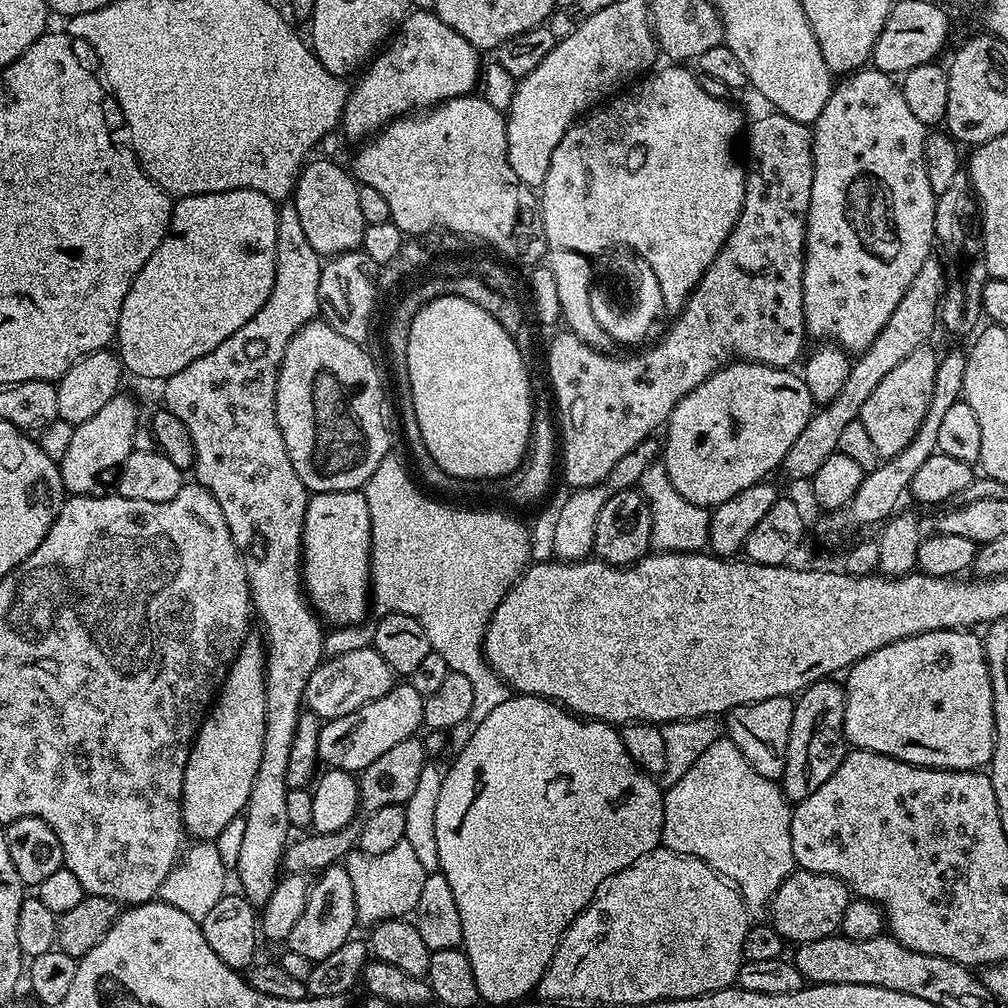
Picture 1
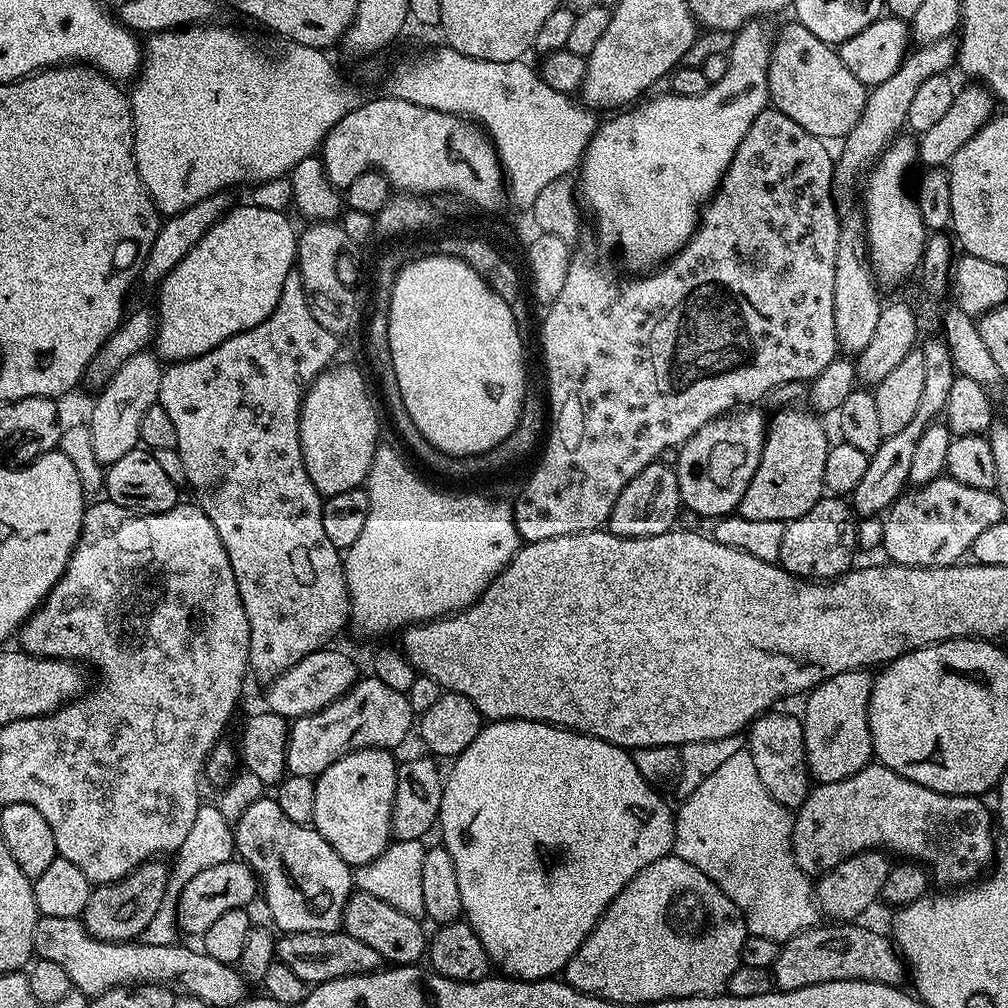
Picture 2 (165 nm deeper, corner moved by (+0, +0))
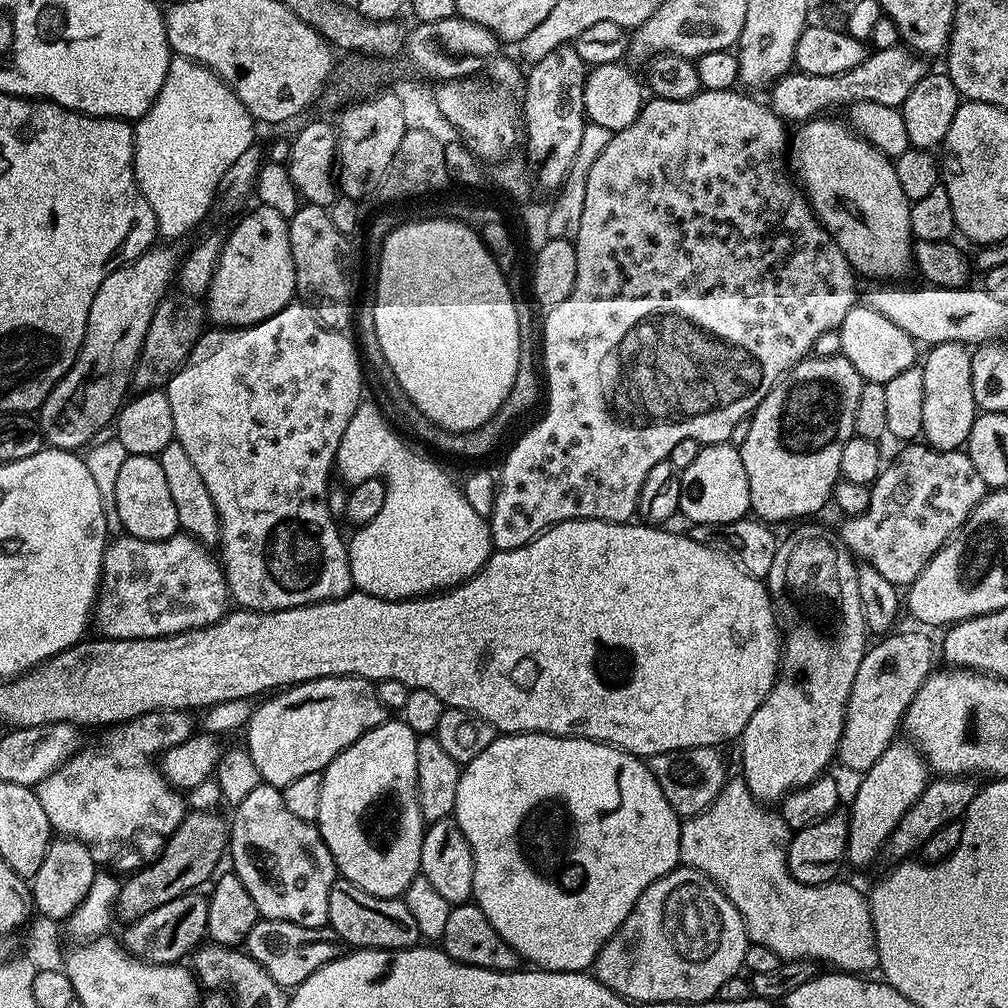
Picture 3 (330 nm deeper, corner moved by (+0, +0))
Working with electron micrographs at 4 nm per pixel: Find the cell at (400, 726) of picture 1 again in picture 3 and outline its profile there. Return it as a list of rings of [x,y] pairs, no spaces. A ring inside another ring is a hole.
[[[361,676],[318,678],[305,684],[285,687],[261,699],[253,707],[246,727],[248,733],[246,751],[253,759],[261,781],[265,784],[273,784],[274,787],[282,790],[290,782],[294,782],[294,778],[302,778],[302,774],[323,773],[339,752],[358,742],[362,734],[374,730],[383,724],[385,719],[386,709],[376,694],[376,685],[373,681]]]

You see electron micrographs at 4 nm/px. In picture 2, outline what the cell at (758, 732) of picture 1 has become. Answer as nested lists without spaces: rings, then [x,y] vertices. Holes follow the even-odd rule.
[[[769,710],[756,717],[746,732],[746,751],[754,758],[754,766],[758,766],[758,778],[762,778],[762,786],[782,807],[789,810],[798,810],[806,802],[810,791],[810,777],[808,774],[808,763],[804,753],[804,725],[801,717],[787,716],[780,710]]]

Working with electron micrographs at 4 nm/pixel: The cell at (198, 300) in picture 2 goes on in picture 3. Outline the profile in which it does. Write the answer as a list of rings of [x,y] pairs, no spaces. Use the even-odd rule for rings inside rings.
[[[256,206],[253,212],[248,212],[236,225],[232,228],[232,233],[226,236],[221,246],[220,256],[216,262],[216,269],[213,270],[213,278],[209,284],[206,293],[206,316],[213,325],[223,326],[226,328],[248,328],[252,324],[262,322],[266,318],[270,318],[274,314],[278,314],[278,310],[282,310],[287,304],[293,303],[296,296],[296,275],[294,274],[294,258],[290,254],[290,234],[288,233],[288,220],[282,214],[278,214],[276,210],[268,209],[263,206]]]

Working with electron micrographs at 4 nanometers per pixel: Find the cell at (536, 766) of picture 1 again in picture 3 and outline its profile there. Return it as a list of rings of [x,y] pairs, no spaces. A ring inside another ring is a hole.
[[[517,732],[497,735],[496,740],[490,742],[490,746],[486,746],[486,750],[482,750],[482,754],[478,754],[478,758],[463,765],[458,782],[458,798],[456,799],[454,818],[458,822],[462,834],[466,834],[466,842],[470,842],[470,850],[474,854],[472,900],[482,910],[482,914],[486,914],[490,926],[494,926],[494,930],[498,930],[498,934],[502,934],[502,938],[506,938],[506,942],[514,949],[521,961],[529,960],[530,963],[536,964],[532,966],[545,972],[588,972],[595,965],[596,956],[602,950],[602,946],[606,946],[606,942],[620,929],[622,922],[626,922],[626,918],[634,910],[638,898],[642,898],[642,890],[646,890],[646,886],[650,886],[658,878],[673,872],[680,864],[680,825],[682,820],[670,806],[666,794],[662,794],[662,786],[656,780],[656,775],[648,769],[647,763],[641,757],[631,756],[630,753],[623,752],[621,748],[615,748],[613,744],[599,744],[596,740],[583,740],[573,736],[551,736],[545,732]]]

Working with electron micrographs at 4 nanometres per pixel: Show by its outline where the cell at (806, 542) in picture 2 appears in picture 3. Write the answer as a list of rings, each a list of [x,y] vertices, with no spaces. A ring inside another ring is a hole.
[[[816,522],[803,525],[808,536],[792,536],[779,541],[774,554],[774,566],[766,578],[776,623],[782,633],[780,671],[770,694],[754,710],[754,718],[746,722],[740,744],[740,764],[744,767],[744,785],[757,802],[776,806],[789,792],[805,788],[829,771],[828,763],[837,759],[840,739],[846,718],[846,706],[858,666],[870,647],[870,633],[862,614],[862,598],[858,594],[858,564],[843,544],[828,536],[816,536],[820,528]]]

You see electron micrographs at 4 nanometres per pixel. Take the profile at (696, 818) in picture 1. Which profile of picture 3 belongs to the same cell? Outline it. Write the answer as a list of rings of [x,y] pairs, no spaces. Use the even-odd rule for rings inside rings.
[[[729,779],[720,796],[705,812],[689,816],[681,823],[680,864],[710,878],[738,910],[749,941],[766,946],[766,950],[774,950],[781,961],[811,960],[849,974],[875,973],[880,967],[880,959],[869,897],[865,893],[863,896],[852,884],[798,882],[798,878],[794,878],[788,869],[789,839],[790,829],[779,811],[769,810],[757,802],[743,779]]]

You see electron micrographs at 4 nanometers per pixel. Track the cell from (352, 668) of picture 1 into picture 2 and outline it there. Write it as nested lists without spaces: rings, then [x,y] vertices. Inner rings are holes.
[[[323,648],[311,652],[301,662],[269,683],[265,707],[280,717],[293,720],[324,709],[332,701],[342,697],[359,679],[355,662],[344,652],[335,648]]]

